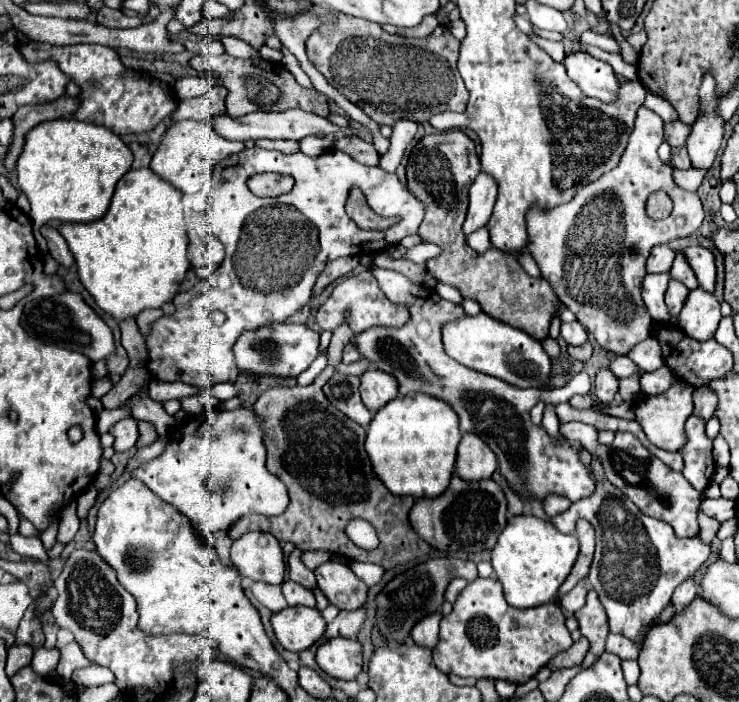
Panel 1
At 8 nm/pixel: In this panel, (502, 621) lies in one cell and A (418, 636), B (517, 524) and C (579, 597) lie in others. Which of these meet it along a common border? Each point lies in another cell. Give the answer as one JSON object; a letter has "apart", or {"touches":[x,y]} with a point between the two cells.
{"A":{"touches":[438,633]},"B":{"touches":[520,607]},"C":{"touches":[560,607]}}

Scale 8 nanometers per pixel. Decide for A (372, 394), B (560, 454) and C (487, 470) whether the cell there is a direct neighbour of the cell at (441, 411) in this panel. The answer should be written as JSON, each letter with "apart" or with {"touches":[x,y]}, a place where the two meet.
{"A":{"touches":[385,404]},"B":{"touches":[439,399]},"C":{"touches":[456,453]}}

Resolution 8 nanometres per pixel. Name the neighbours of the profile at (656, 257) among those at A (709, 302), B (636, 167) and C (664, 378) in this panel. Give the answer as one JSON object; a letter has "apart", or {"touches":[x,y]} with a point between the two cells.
{"A":"apart","B":{"touches":[649,254]},"C":"apart"}

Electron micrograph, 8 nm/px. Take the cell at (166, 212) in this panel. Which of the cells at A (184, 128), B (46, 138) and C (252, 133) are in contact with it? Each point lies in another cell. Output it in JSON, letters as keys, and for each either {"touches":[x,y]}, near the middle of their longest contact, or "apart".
{"A":{"touches":[164,180]},"B":{"touches":[106,211]},"C":"apart"}

